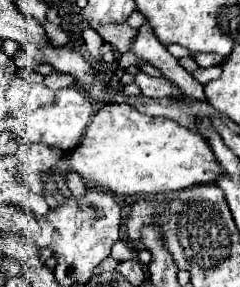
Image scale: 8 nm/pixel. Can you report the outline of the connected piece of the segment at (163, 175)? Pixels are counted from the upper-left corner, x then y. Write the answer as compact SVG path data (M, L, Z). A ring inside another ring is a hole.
M111 104L103 106L91 120L81 144L69 154L69 164L73 170L91 182L91 188L101 188L105 192L113 192L115 196L145 196L149 200L165 200L171 198L175 190L183 190L195 184L205 184L205 182L217 182L219 176L223 174L223 168L219 166L209 142L201 136L195 134L193 130L179 126L175 120L169 118L157 118L157 116L147 116L129 104Z

